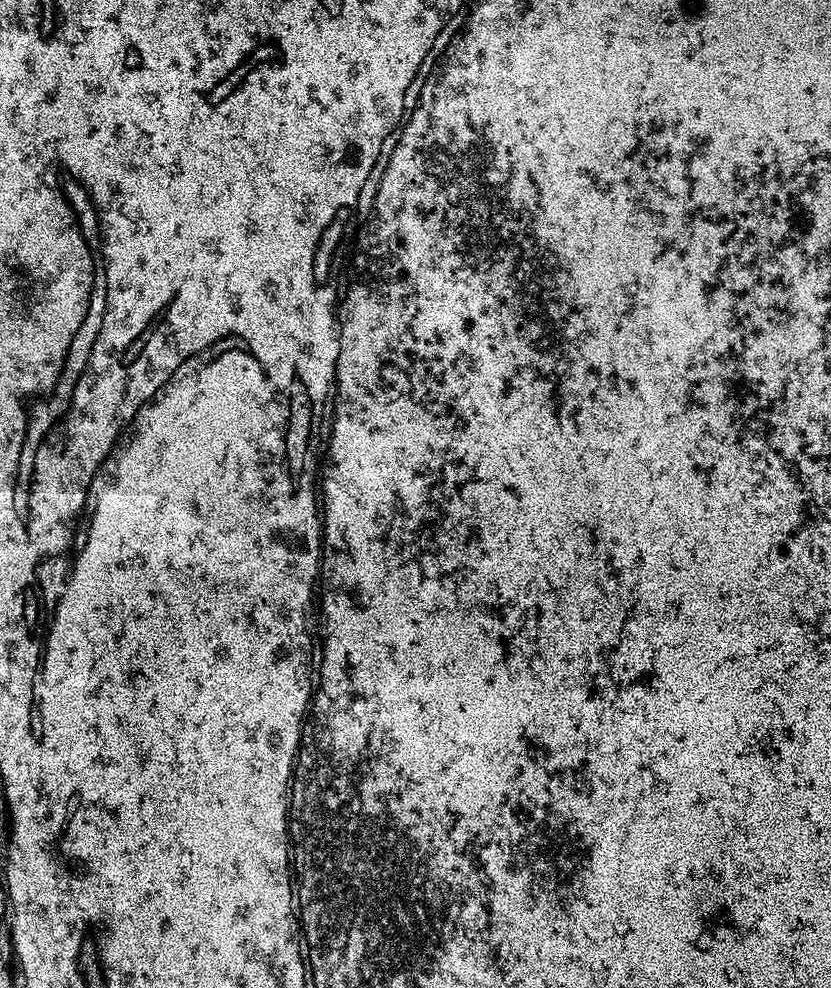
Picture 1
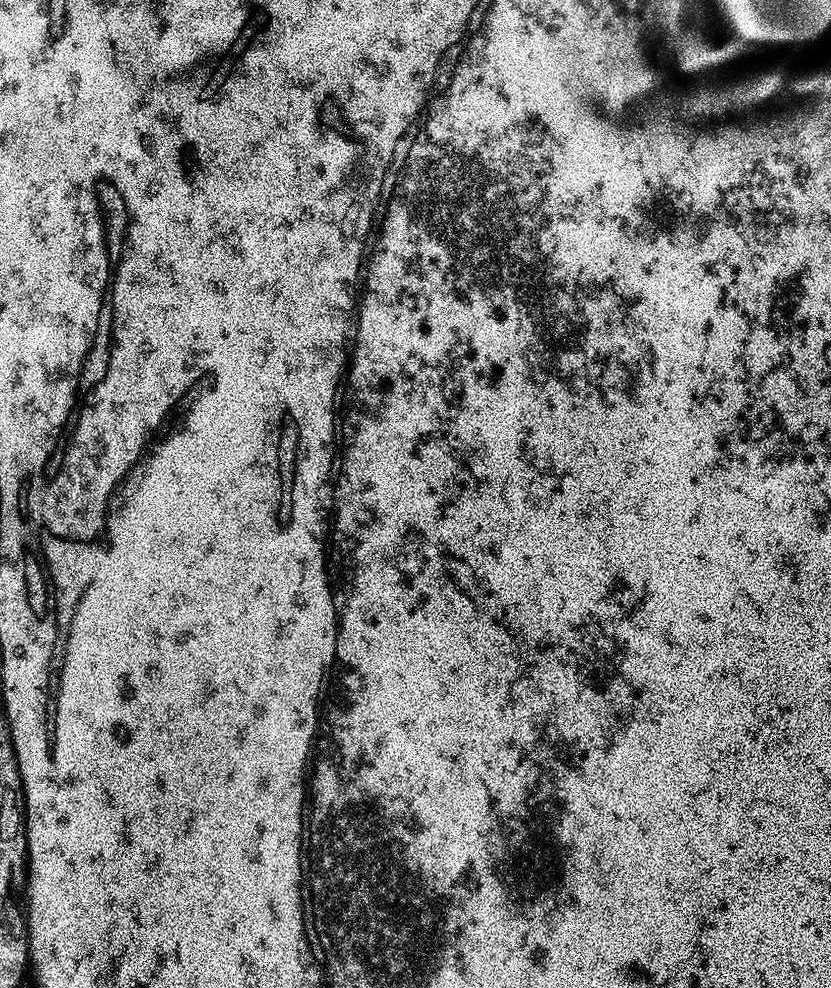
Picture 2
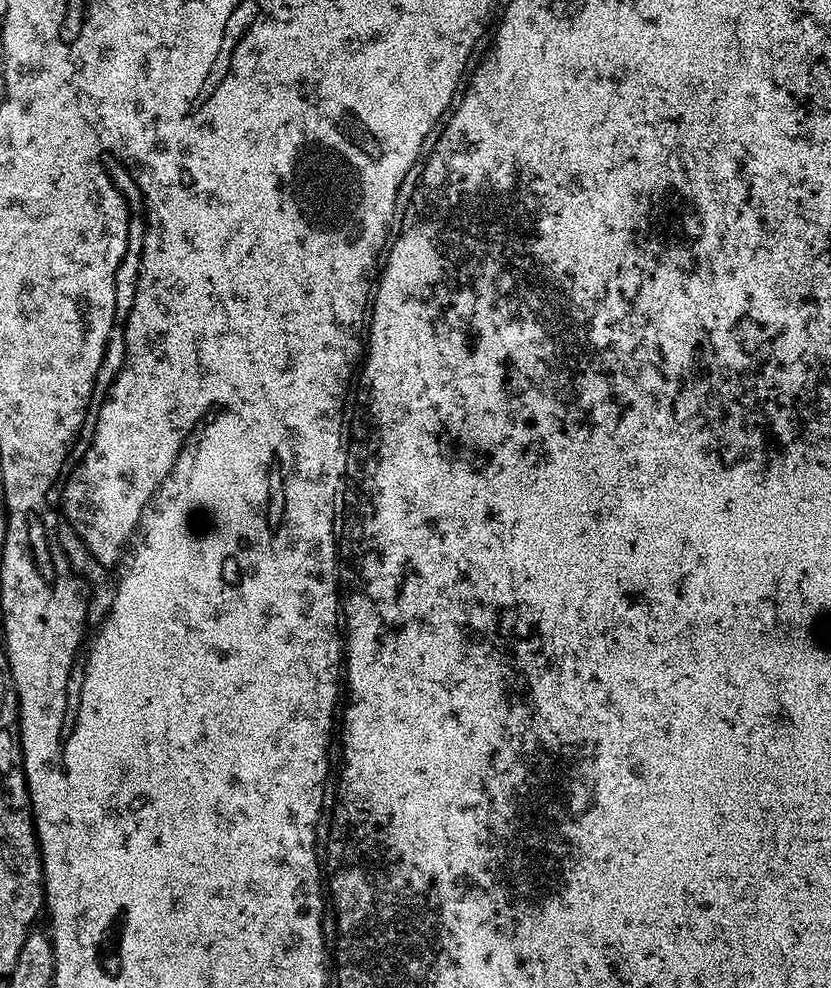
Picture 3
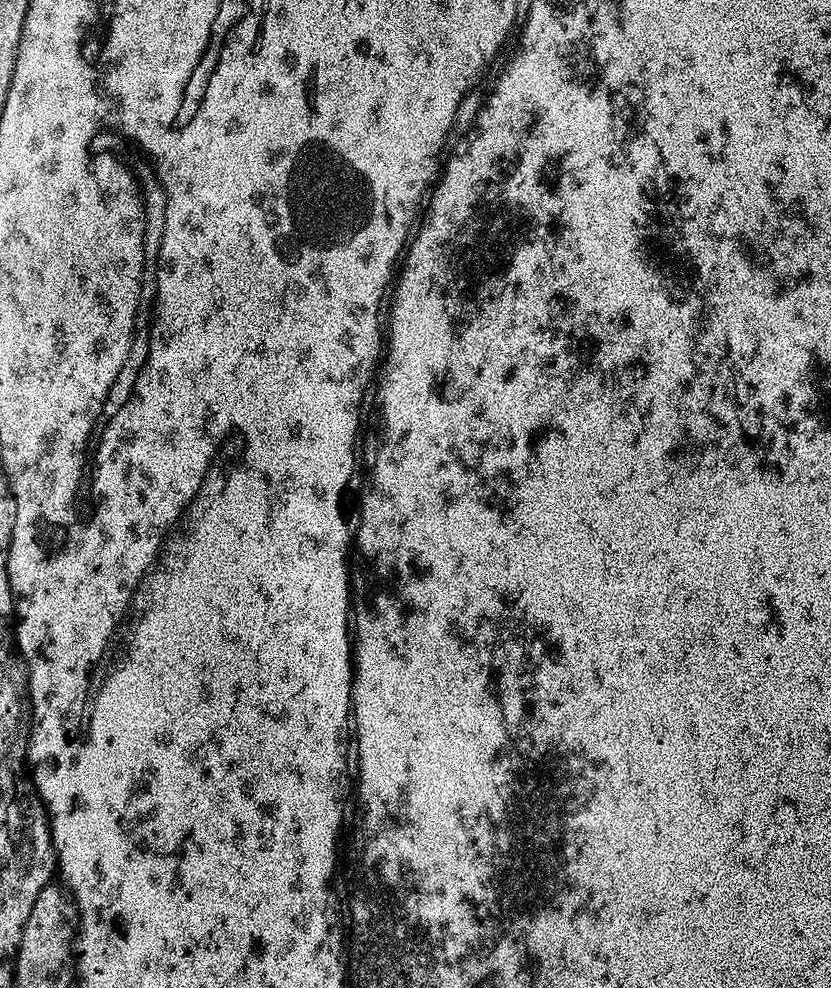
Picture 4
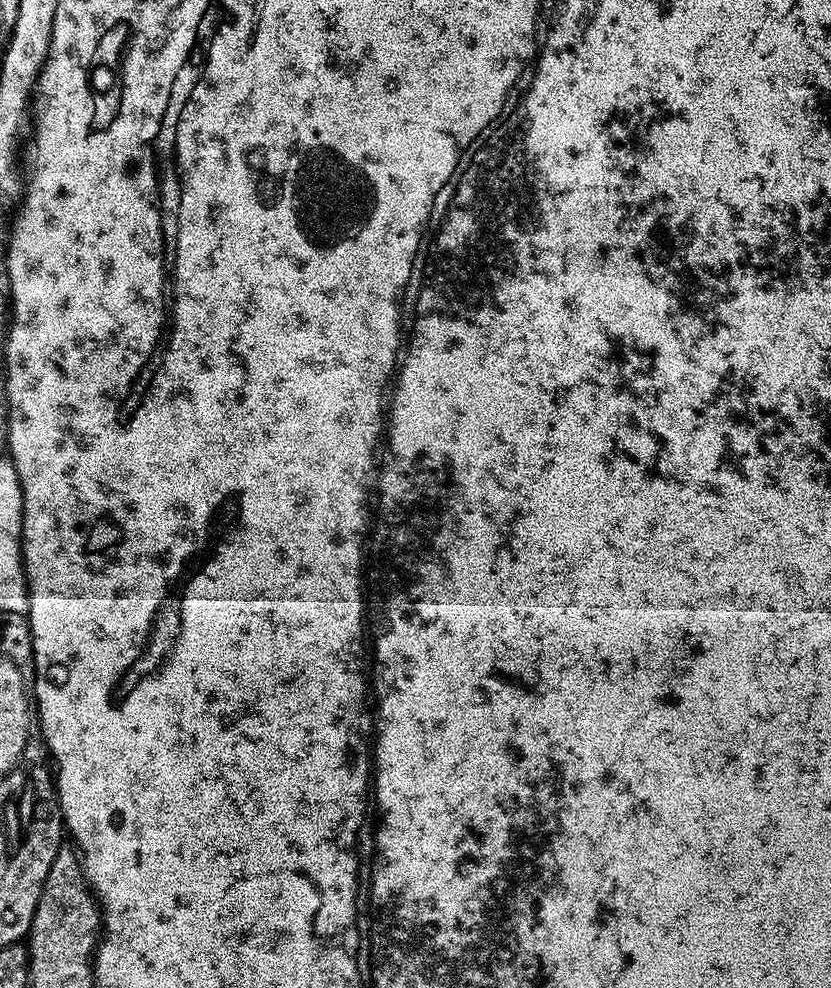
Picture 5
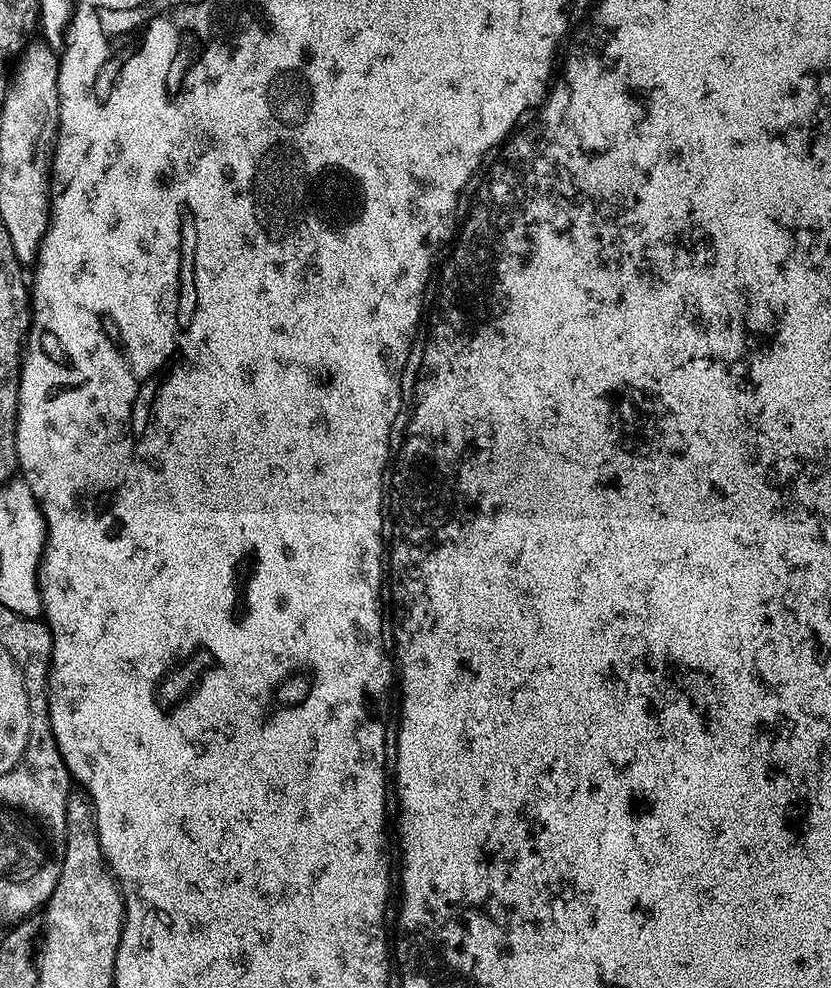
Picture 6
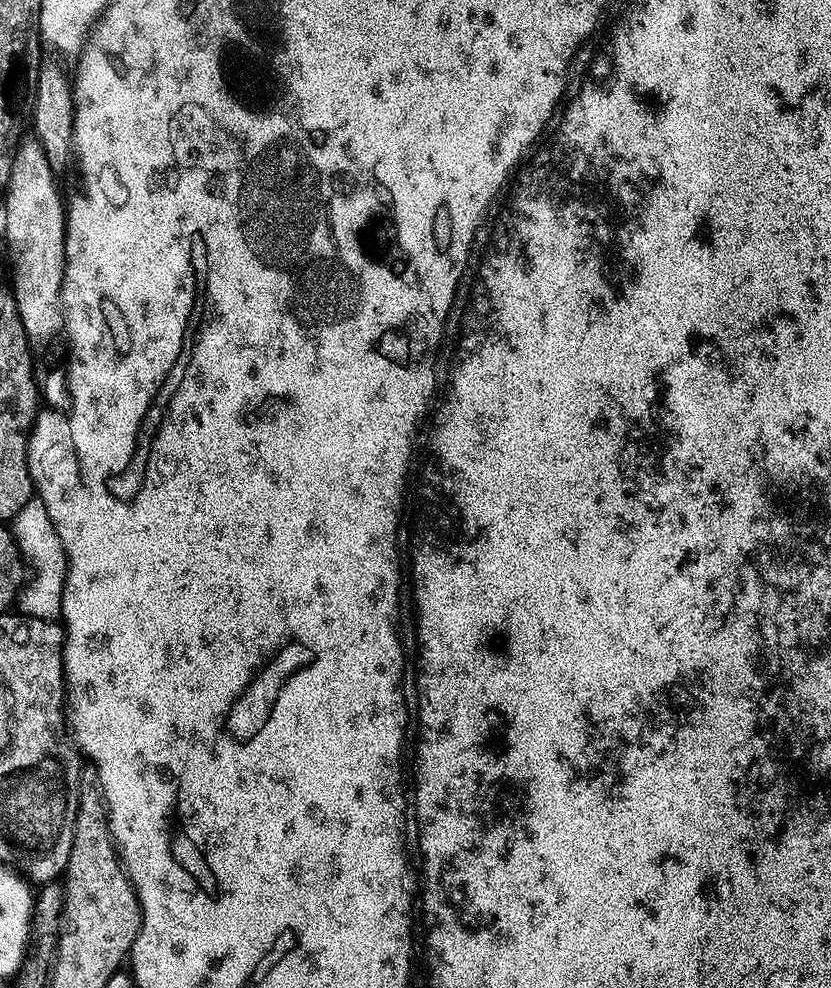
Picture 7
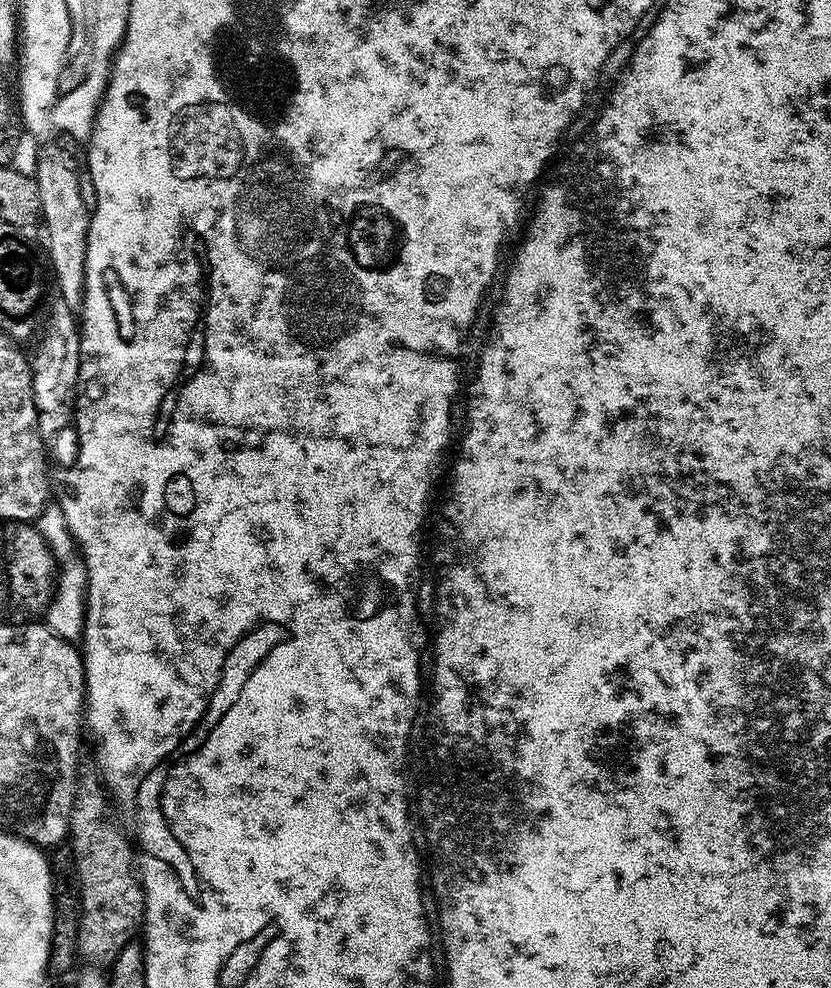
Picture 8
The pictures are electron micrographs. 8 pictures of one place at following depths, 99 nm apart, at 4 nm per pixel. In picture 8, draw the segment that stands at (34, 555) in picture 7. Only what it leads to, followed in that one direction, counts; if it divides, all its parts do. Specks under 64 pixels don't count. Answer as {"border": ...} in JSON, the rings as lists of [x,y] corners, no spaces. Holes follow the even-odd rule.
{"border":[[[49,502],[34,525],[48,543],[58,565],[58,579],[46,611],[46,623],[49,630],[64,640],[79,641],[84,634],[84,613],[88,606],[88,571],[84,555],[80,553],[74,534],[70,534],[70,526],[66,526],[66,514],[62,514],[59,503]]]}

